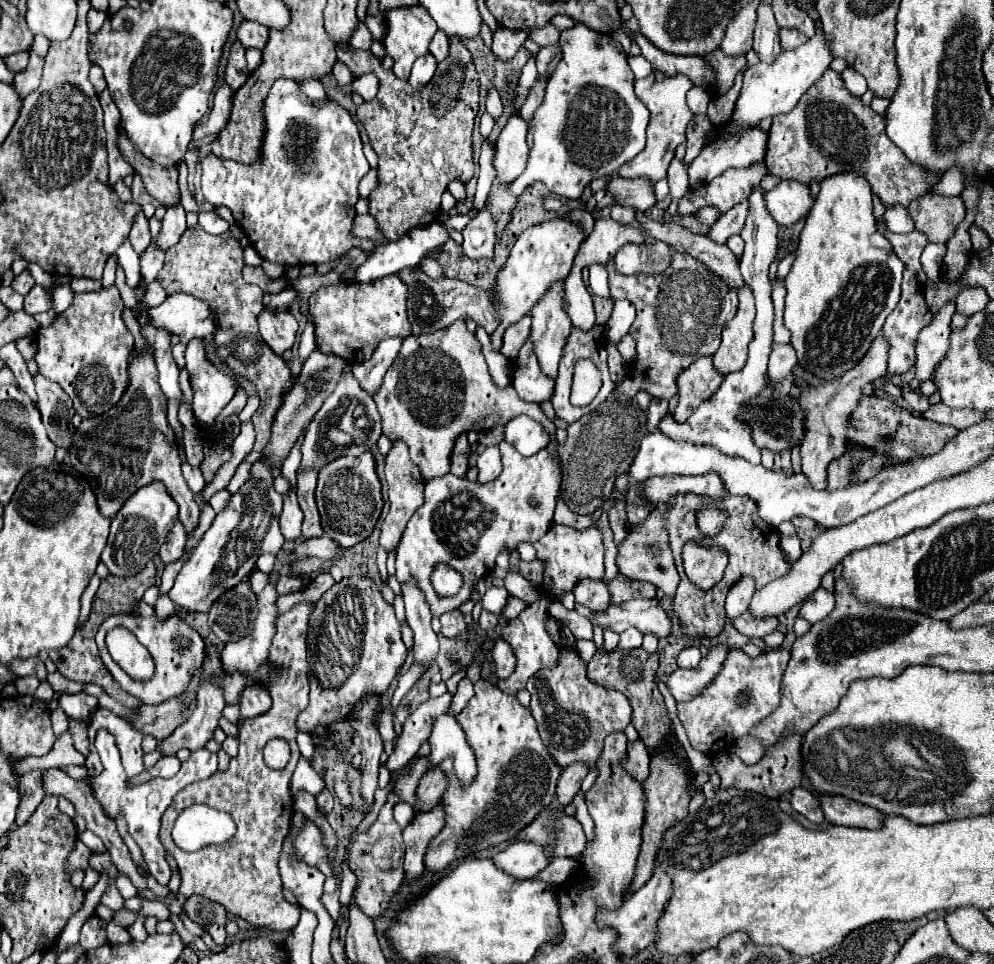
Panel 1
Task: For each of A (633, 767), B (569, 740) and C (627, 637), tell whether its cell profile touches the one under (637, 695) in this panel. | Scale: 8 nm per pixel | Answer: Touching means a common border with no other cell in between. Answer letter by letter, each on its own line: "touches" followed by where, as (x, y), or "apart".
A: touches (645, 747)
B: touches (627, 700)
C: touches (627, 649)

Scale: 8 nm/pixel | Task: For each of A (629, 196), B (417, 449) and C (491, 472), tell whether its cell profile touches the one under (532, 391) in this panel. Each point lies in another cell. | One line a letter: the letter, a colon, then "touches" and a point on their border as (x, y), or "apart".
A: apart
B: touches (521, 397)
C: apart

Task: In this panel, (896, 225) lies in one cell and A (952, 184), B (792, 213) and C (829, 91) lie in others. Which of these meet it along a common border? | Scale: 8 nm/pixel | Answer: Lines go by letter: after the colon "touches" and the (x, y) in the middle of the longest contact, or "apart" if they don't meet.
A: apart
B: apart
C: touches (897, 205)

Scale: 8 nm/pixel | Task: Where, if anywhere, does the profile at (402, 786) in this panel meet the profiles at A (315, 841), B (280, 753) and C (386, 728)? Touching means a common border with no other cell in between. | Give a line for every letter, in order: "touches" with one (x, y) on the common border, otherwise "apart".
A: apart
B: apart
C: apart

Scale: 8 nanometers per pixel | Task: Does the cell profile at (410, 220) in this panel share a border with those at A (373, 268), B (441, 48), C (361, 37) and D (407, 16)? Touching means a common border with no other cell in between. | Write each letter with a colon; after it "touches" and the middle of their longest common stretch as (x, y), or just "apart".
A: touches (409, 231)
B: touches (448, 47)
C: touches (359, 48)
D: touches (398, 76)

